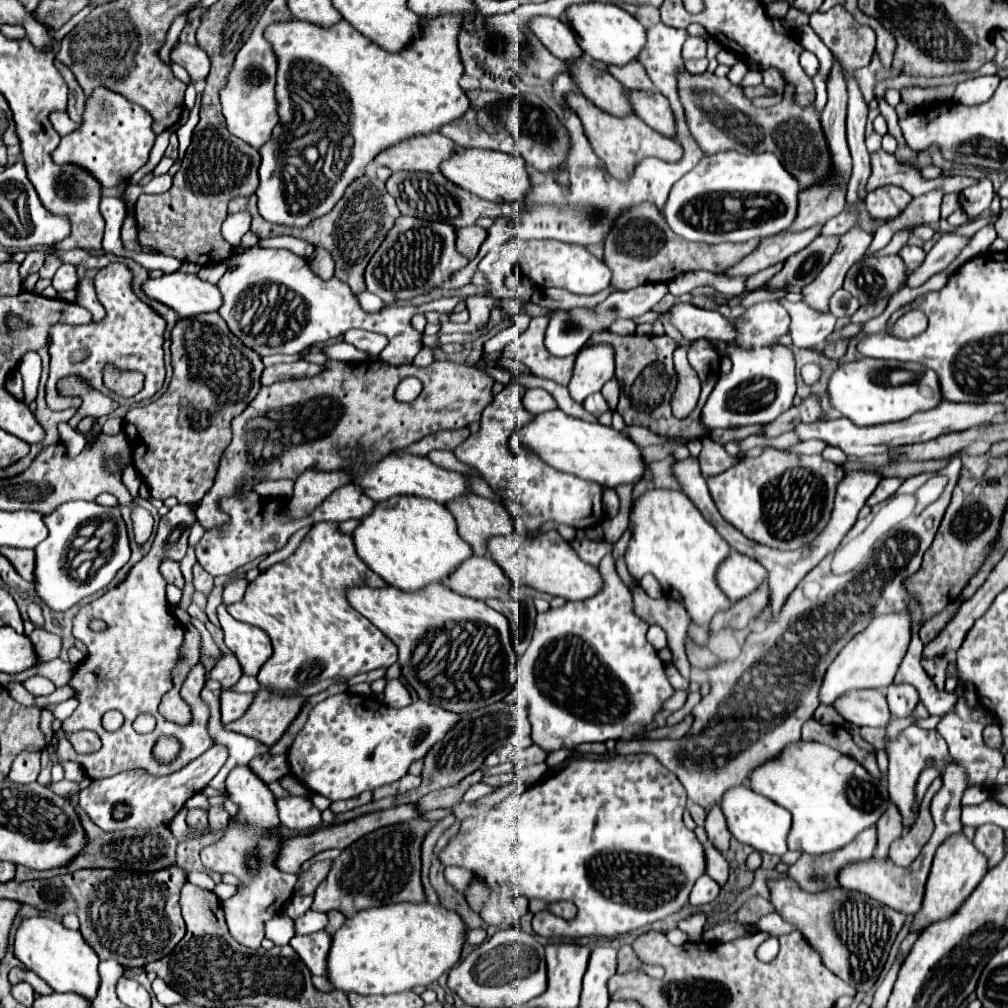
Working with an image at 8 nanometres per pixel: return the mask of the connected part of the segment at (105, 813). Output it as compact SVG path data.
M211 746L195 762L189 762L175 774L153 776L145 770L129 770L103 780L93 780L91 786L79 792L79 806L85 814L105 832L125 830L125 828L157 828L167 826L173 816L183 808L183 804L197 792L201 792L209 780L219 772L227 760L225 746Z

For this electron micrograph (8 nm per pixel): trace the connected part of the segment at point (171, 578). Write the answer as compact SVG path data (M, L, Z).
M165 558L165 562L161 562L161 574L167 582L175 584L177 588L183 588L183 576L181 576L181 570L179 570L179 564Z

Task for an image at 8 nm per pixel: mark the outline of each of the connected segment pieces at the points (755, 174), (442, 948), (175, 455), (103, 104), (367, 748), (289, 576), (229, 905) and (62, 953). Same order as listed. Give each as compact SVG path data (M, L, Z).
M719 152L713 156L705 156L691 172L687 172L681 180L677 180L671 188L669 200L663 208L663 216L669 228L689 240L689 242L747 242L751 238L765 238L787 230L797 214L797 180L781 166L775 154L739 154L739 152Z
M429 902L367 908L345 920L333 934L327 954L327 978L333 988L355 994L395 994L435 982L461 956L465 924L457 912Z
M199 314L195 318L183 318L177 322L171 334L173 352L173 378L167 392L151 402L149 406L131 408L125 416L125 436L129 438L129 448L133 450L133 464L147 482L151 496L164 501L175 496L179 502L199 502L205 490L211 486L219 458L231 442L231 420L241 414L261 388L263 362L253 350L249 350L229 328L227 322L217 314Z
M97 88L87 98L87 108L83 114L81 128L61 138L61 144L53 152L53 160L73 162L89 170L105 188L119 186L129 182L129 178L147 164L149 152L155 142L155 134L151 130L151 118L145 108L139 104L131 104L121 94L115 94L105 88Z
M351 692L329 696L327 700L313 706L305 726L287 752L291 776L305 784L311 792L317 792L329 800L347 800L359 796L365 790L373 790L405 776L409 764L413 760L421 760L427 750L437 740L441 740L459 718L459 714L451 714L423 700L417 700L405 708L389 708L373 696L359 696Z
M319 522L307 532L299 548L283 562L273 564L265 572L261 572L253 582L249 582L245 598L227 606L229 614L239 620L253 624L265 630L273 644L273 656L265 662L257 680L263 688L285 696L291 690L301 690L313 686L319 680L327 680L333 676L351 678L361 672L369 672L375 668L387 668L397 662L397 646L385 638L363 614L357 614L347 602L347 590L355 586L371 586L381 588L387 586L379 574L373 574L361 558L357 558L357 550L353 546L351 534L343 534L339 524L335 522Z
M239 766L227 776L227 792L229 800L239 806L239 812L229 818L225 834L211 846L201 850L201 862L207 870L213 872L231 872L239 878L237 892L221 900L225 910L227 928L237 942L247 948L259 950L263 941L263 924L273 918L277 910L291 898L295 892L295 884L299 882L299 874L287 874L277 868L277 852L281 850L287 838L281 838L277 830L281 828L281 820L277 818L277 798L269 790L265 782L261 782L249 766Z
M27 918L17 928L15 934L15 956L37 976L41 976L53 992L75 992L83 998L89 998L93 1002L97 998L97 990L101 984L99 976L99 958L95 950L83 940L79 930L63 928L61 922L55 922L51 918Z

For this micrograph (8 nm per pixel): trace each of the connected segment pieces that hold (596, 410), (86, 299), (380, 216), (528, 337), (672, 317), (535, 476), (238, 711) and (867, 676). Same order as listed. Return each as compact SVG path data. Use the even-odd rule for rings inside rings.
M591 394L589 398L585 398L583 408L585 408L587 412L591 412L595 418L599 418L609 406L607 406L607 402L605 402L605 398L603 398L601 394Z
M81 278L77 284L77 298L75 302L83 308L87 308L93 314L93 320L101 320L105 316L103 306L99 304L97 296L95 296L95 288L93 288L93 280L91 278Z
M371 176L357 178L353 182L353 186L349 186L345 190L345 196L335 204L335 208L329 214L325 214L323 218L317 218L313 224L309 224L303 230L265 222L257 212L257 198L255 196L233 198L229 202L229 214L235 214L235 212L249 212L251 214L251 218L253 218L251 220L251 232L257 234L259 238L289 234L289 236L303 238L303 240L307 240L319 248L329 250L333 260L335 260L335 276L341 282L347 282L355 296L365 292L365 276L363 276L365 266L369 264L369 260L373 258L373 254L377 252L381 242L385 240L385 234L389 232L389 228L393 228L393 224L401 216L399 208L395 206L393 196L387 194L385 184L379 178L371 178Z
M545 316L531 318L527 332L519 340L515 340L511 346L507 346L503 350L503 354L507 358L515 358L515 360L523 362L535 376L551 378L557 384L567 386L569 378L571 378L571 372L573 372L575 356L569 356L569 358L551 356L545 350L545 326L547 326Z
M679 302L669 308L669 322L687 338L717 338L723 342L731 342L735 338L733 326L727 318L723 318L717 310L703 310L693 306L691 302Z
M515 382L507 384L499 394L495 394L495 398L483 410L479 430L473 432L463 444L459 444L453 450L453 454L457 456L457 460L477 468L489 482L489 486L503 496L503 500L508 498L505 507L513 518L522 516L523 511L527 530L535 530L547 520L555 520L573 528L597 526L603 520L603 506L601 506L603 488L599 484L559 472L549 464L545 464L539 456L535 456L535 452L527 448L521 448L517 454L513 454L513 450L509 448L509 436L515 430L525 428L529 422L533 422L535 416L525 410L521 402L523 394L525 388ZM589 516L591 520L597 522L579 522Z
M223 690L221 692L221 722L229 724L241 718L245 710L249 708L251 700L253 700L253 694L237 694L237 692Z
M905 612L901 614L887 614L877 616L865 628L861 634L857 634L831 662L831 666L825 672L825 678L821 682L819 690L819 702L831 706L841 694L851 690L869 690L869 688L887 688L893 682L893 676L899 668L899 662L903 660L909 644L909 616Z

